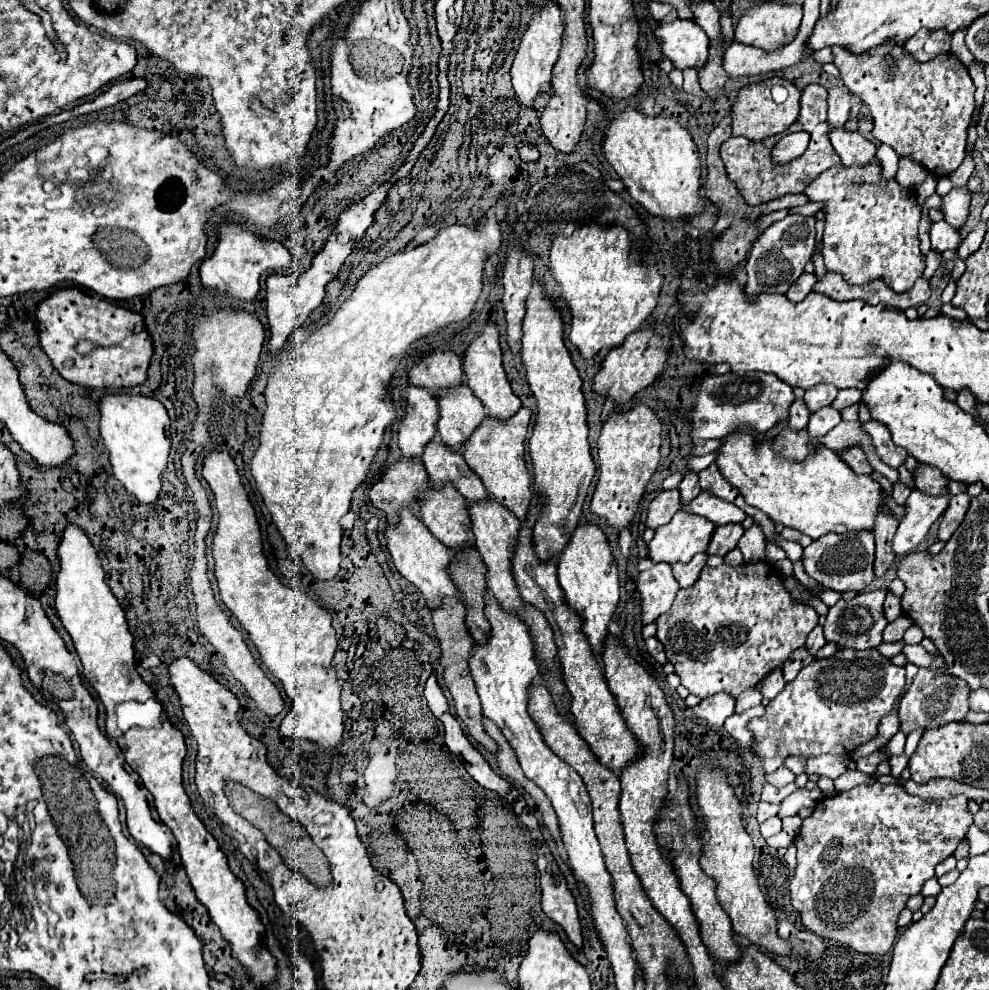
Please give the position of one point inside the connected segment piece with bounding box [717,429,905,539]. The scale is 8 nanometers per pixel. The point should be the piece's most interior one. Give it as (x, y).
(820, 495)

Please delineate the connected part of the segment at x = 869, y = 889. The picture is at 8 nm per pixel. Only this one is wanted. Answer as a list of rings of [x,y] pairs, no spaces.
[[[871,783],[871,785],[857,785],[849,791],[837,793],[837,797],[825,797],[815,805],[815,811],[811,817],[807,817],[801,825],[799,835],[795,837],[795,845],[797,845],[797,869],[795,869],[795,877],[791,881],[791,905],[799,911],[801,915],[801,923],[805,925],[805,929],[813,931],[815,935],[823,937],[823,939],[833,939],[839,941],[843,945],[853,947],[859,953],[887,953],[897,937],[897,919],[899,913],[905,909],[905,903],[911,895],[921,893],[923,883],[927,879],[931,879],[935,875],[935,867],[937,863],[941,863],[943,859],[947,859],[949,855],[955,853],[959,841],[963,841],[967,827],[973,823],[973,815],[967,811],[967,797],[957,795],[951,799],[943,799],[943,801],[925,801],[921,797],[913,797],[909,793],[905,793],[905,789],[901,785],[889,783]]]

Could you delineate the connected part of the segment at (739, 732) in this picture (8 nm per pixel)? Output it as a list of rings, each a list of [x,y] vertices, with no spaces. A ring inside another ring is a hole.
[[[757,705],[757,707],[751,707],[751,709],[743,711],[743,713],[733,713],[731,717],[727,717],[727,721],[725,721],[723,727],[725,727],[725,731],[727,731],[739,745],[751,749],[751,747],[753,747],[753,739],[751,739],[753,731],[749,729],[749,721],[751,721],[753,717],[761,717],[763,711],[765,711],[765,707],[763,707],[763,705]]]

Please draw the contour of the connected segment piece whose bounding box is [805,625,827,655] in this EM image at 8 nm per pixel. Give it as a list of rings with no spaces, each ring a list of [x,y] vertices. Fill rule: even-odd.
[[[817,625],[817,627],[809,633],[805,647],[807,647],[807,651],[809,651],[811,655],[815,655],[815,653],[825,645],[825,643],[827,643],[827,641],[825,641],[825,637],[823,637],[823,627]]]

